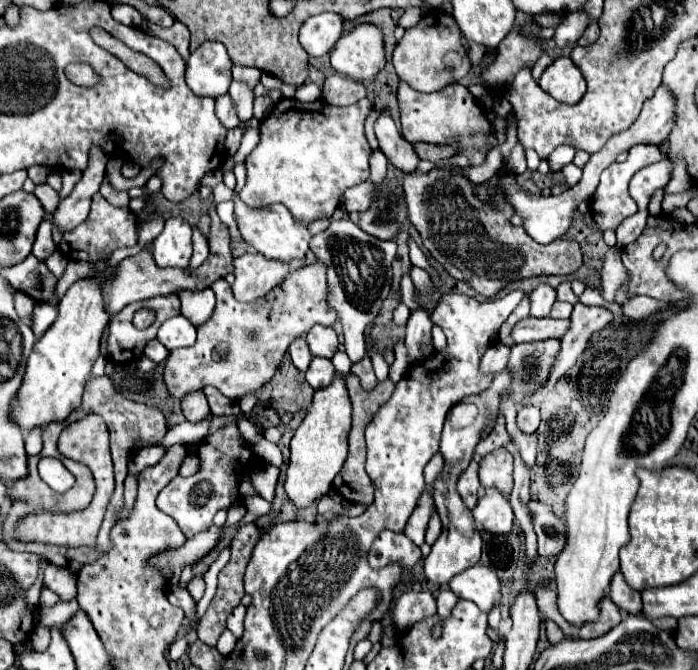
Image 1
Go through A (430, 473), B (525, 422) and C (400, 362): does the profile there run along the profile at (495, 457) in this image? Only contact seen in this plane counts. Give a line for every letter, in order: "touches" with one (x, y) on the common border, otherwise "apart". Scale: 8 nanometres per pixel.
A: apart
B: apart
C: apart

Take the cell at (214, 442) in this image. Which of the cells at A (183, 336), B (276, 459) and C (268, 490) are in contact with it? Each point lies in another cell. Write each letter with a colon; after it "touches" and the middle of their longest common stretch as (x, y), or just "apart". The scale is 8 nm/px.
A: apart
B: touches (257, 454)
C: touches (252, 482)

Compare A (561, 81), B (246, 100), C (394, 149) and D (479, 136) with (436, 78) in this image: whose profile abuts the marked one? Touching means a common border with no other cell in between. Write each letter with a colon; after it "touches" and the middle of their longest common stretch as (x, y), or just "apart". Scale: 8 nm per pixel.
A: apart
B: apart
C: apart
D: touches (421, 91)

